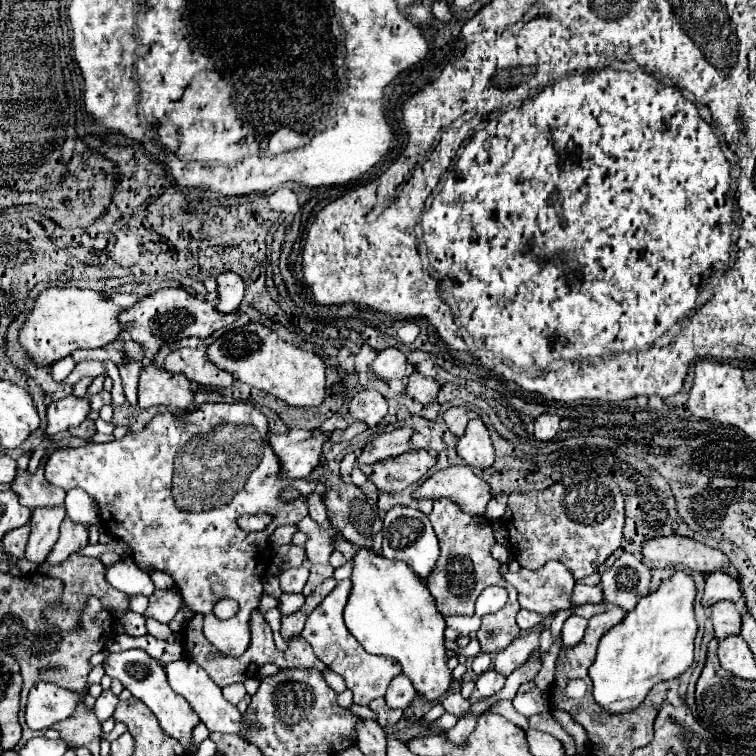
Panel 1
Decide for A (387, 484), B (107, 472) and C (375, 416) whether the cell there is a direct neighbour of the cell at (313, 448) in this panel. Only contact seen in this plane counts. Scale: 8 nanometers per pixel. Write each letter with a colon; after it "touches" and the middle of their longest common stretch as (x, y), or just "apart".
A: apart
B: touches (279, 464)
C: apart

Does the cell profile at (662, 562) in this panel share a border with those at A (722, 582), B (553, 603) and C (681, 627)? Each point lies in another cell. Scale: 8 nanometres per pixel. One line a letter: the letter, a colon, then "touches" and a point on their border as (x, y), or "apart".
A: touches (717, 570)
B: apart
C: touches (683, 569)

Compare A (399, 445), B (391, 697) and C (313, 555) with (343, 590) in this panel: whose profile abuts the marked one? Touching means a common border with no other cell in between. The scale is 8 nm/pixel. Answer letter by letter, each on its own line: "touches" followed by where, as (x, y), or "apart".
A: apart
B: touches (389, 683)
C: apart

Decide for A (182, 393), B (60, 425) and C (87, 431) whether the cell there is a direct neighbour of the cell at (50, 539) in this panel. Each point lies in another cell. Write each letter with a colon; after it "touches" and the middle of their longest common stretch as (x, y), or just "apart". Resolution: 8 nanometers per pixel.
A: apart
B: apart
C: apart

